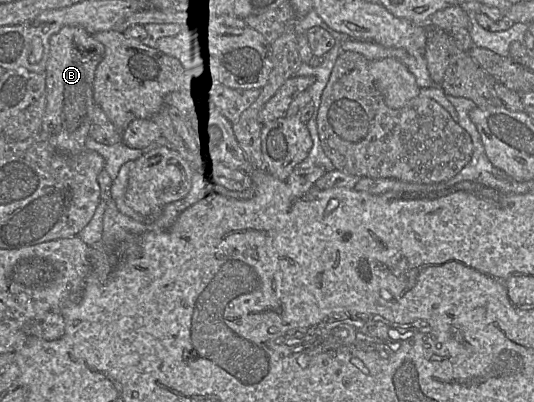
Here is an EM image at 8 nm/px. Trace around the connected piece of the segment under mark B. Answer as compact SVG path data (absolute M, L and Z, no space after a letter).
M65 26L50 38L50 54L46 66L46 109L43 116L42 132L45 132L55 147L70 155L86 150L85 142L97 106L93 97L93 82L97 66L104 55L104 45L94 35L80 26Z

